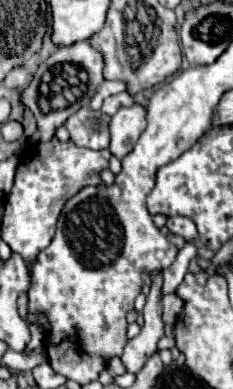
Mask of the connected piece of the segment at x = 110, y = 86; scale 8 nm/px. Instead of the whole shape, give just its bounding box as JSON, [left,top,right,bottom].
[90,81,126,111]

